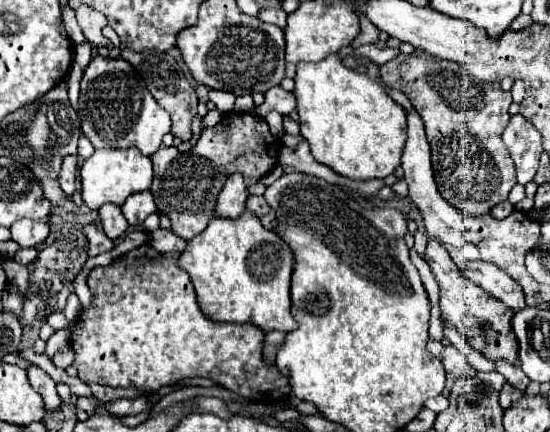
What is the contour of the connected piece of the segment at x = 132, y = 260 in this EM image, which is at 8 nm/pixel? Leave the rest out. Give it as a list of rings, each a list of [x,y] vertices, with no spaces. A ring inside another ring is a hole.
[[[143,244],[125,256],[115,258],[109,266],[97,266],[91,270],[87,284],[93,292],[93,306],[81,314],[79,332],[73,328],[71,334],[79,378],[83,382],[97,382],[111,388],[131,386],[153,392],[187,376],[203,376],[251,402],[279,404],[287,400],[291,394],[287,378],[263,358],[265,332],[253,324],[221,324],[207,318],[199,308],[189,274],[179,266],[179,256],[179,252],[161,254],[153,246]]]

